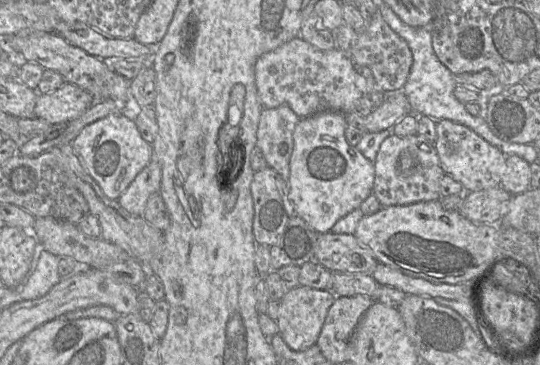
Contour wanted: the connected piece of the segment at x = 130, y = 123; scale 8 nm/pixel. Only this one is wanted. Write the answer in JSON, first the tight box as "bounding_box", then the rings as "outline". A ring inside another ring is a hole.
{"bounding_box":[72,110,154,200],"outline":[[[129,110],[128,113],[110,114],[85,126],[72,142],[72,146],[91,177],[112,200],[119,199],[150,163],[154,152],[152,145],[142,138]]]}

